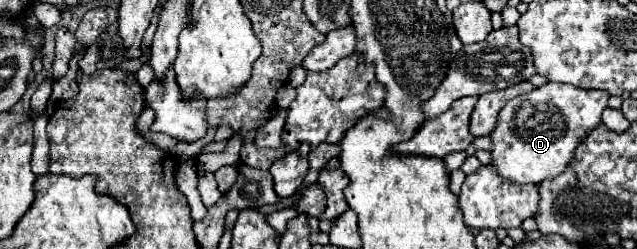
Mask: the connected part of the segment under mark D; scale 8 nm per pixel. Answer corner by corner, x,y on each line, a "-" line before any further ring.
545,83
533,91
513,97
499,111
495,129
491,131
491,165
511,183
539,183
557,177
571,161
579,141
601,123
601,113
609,101
609,93
601,89
579,89
567,83

